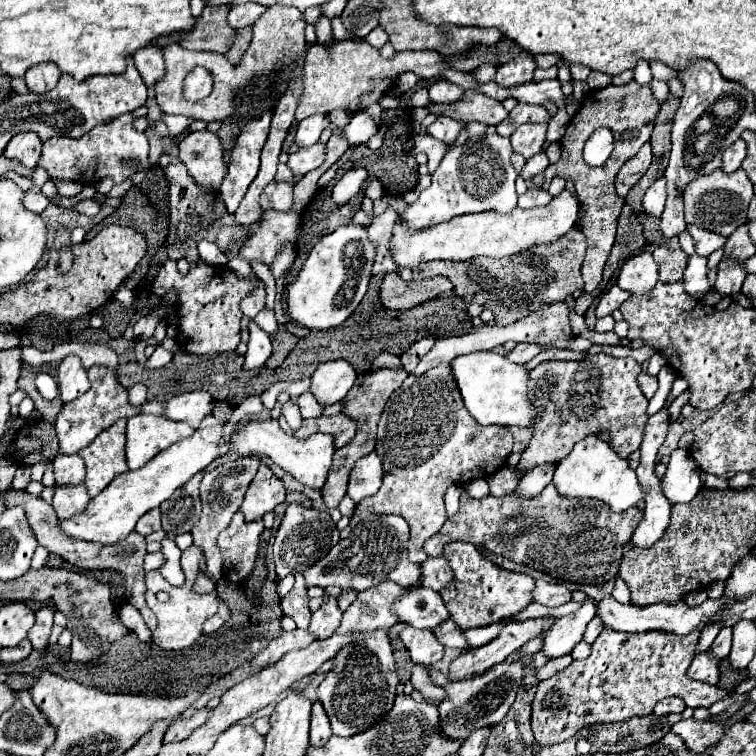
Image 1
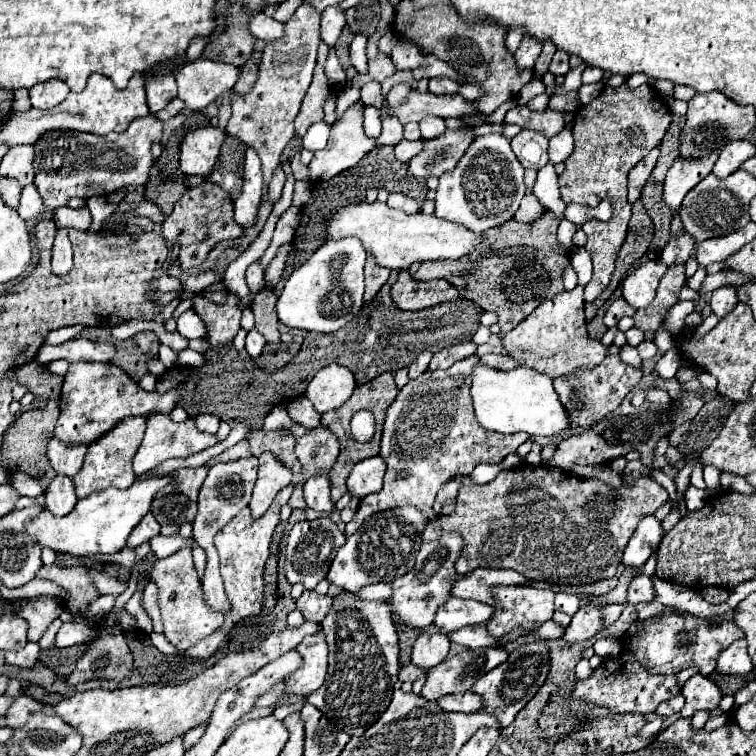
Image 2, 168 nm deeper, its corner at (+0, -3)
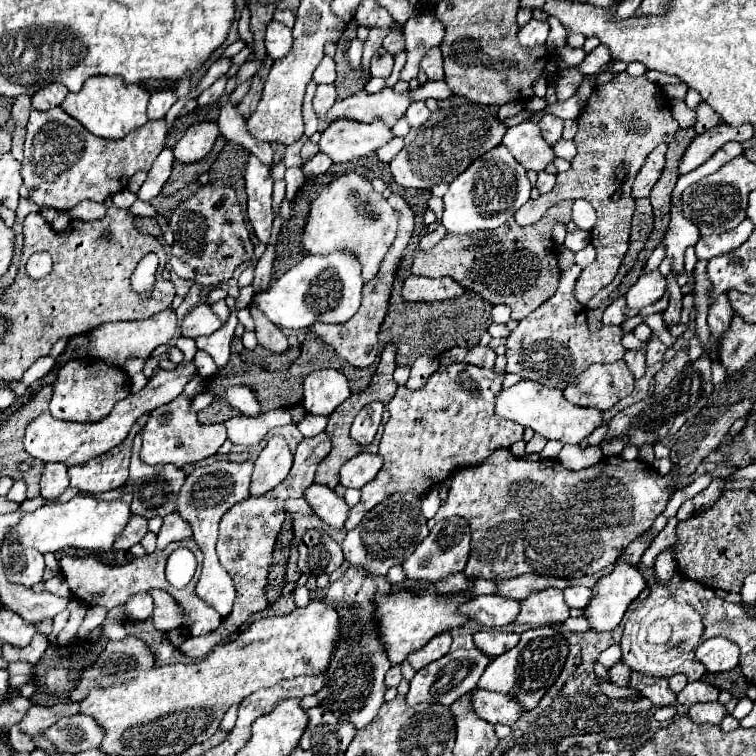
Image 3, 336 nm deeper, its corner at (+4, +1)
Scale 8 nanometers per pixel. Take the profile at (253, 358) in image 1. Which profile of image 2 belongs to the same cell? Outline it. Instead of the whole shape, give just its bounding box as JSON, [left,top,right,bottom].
[247,328,267,358]

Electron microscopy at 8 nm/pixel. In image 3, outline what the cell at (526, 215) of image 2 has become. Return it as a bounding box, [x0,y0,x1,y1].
[515,72,679,306]

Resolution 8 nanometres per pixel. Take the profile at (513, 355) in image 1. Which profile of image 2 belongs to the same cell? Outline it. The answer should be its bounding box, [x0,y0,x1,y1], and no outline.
[481,354,517,370]

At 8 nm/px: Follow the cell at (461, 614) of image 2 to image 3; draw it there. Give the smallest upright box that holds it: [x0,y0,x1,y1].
[459,596,519,628]

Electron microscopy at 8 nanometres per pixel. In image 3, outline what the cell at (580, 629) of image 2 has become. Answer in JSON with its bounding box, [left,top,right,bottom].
[583,562,647,632]

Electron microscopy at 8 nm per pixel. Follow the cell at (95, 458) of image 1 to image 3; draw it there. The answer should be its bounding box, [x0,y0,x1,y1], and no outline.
[69,424,141,492]

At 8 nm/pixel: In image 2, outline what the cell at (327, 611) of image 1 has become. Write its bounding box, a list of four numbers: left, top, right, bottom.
[285,626,327,696]

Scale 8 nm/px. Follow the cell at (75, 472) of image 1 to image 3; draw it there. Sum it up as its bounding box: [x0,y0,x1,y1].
[23,362,197,466]

